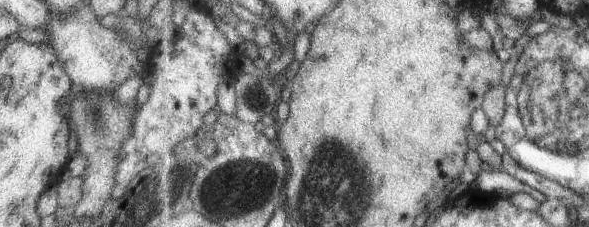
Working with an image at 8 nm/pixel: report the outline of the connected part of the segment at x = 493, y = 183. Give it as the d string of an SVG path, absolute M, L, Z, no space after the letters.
M480 171L475 178L475 183L478 185L478 189L484 192L492 192L493 190L500 191L506 198L518 193L525 192L529 194L538 204L542 204L547 201L548 197L545 197L542 193L529 187L528 185L521 183L515 177L507 174L504 171Z

